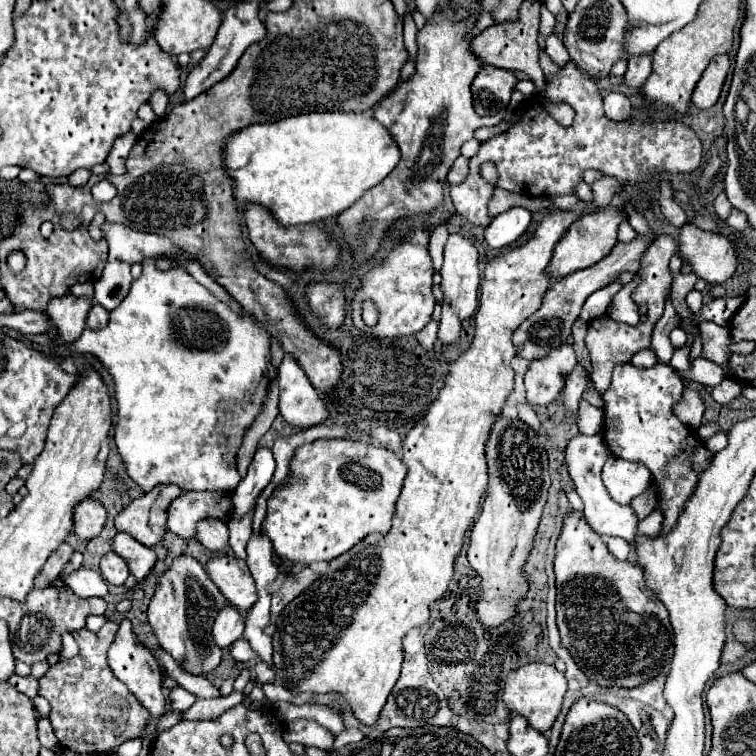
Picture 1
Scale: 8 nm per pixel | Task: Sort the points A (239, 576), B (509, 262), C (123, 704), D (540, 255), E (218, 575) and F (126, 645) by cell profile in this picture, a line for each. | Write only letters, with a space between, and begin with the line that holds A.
A E
B D
C
F

